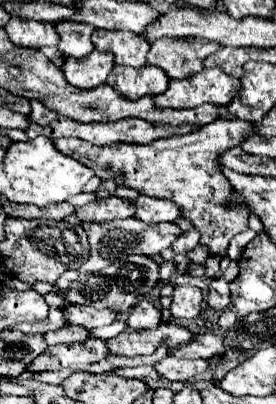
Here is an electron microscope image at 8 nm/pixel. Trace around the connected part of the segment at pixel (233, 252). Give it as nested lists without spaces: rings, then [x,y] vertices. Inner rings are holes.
[[[248,228],[244,232],[241,232],[234,236],[227,249],[227,255],[230,257],[231,260],[239,260],[241,258],[242,251],[244,250],[245,246],[258,236],[260,232],[255,232]]]

